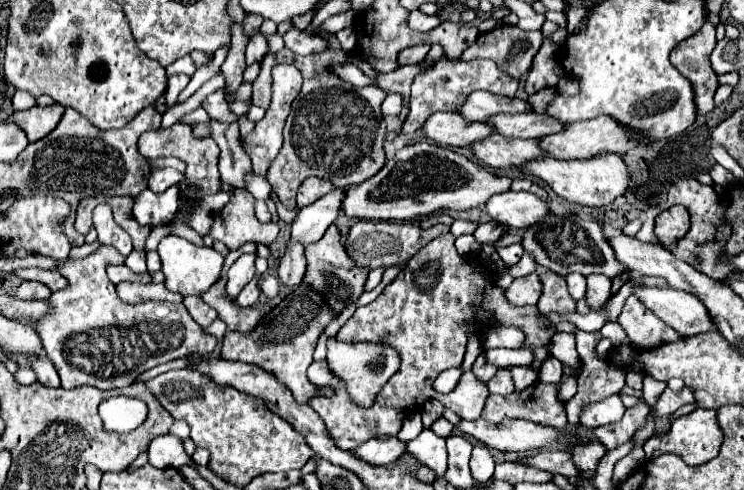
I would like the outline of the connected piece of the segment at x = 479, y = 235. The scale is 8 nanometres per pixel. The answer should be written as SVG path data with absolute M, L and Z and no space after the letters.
M486 221L486 223L480 223L478 229L474 231L474 237L480 245L486 245L486 243L494 243L502 237L502 225L494 225L494 221Z

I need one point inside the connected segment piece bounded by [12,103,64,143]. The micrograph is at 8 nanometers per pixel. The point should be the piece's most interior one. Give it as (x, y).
(36, 122)

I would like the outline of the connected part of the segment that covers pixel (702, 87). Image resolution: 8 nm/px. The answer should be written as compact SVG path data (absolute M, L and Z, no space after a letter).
M706 21L696 35L680 41L670 53L672 65L692 83L698 115L706 115L714 109L712 97L718 87L716 73L710 67L710 53L714 47L716 25L710 25L710 21Z

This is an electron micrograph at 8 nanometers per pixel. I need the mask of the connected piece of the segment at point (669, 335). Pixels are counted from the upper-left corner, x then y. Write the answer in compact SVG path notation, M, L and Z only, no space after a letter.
M628 297L624 303L624 309L618 317L618 323L626 331L628 339L634 345L640 345L640 349L658 347L664 341L678 341L682 335L674 329L670 329L662 319L654 317L650 309L638 301L638 297Z

